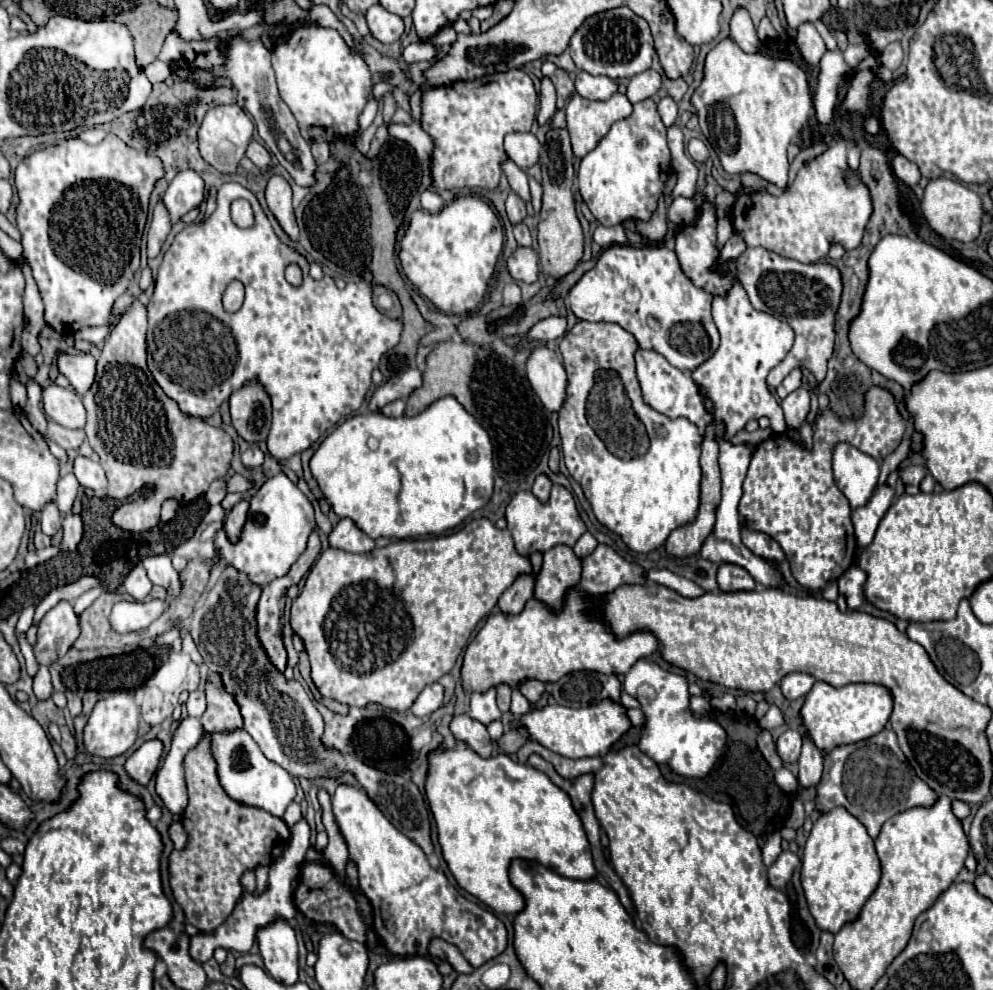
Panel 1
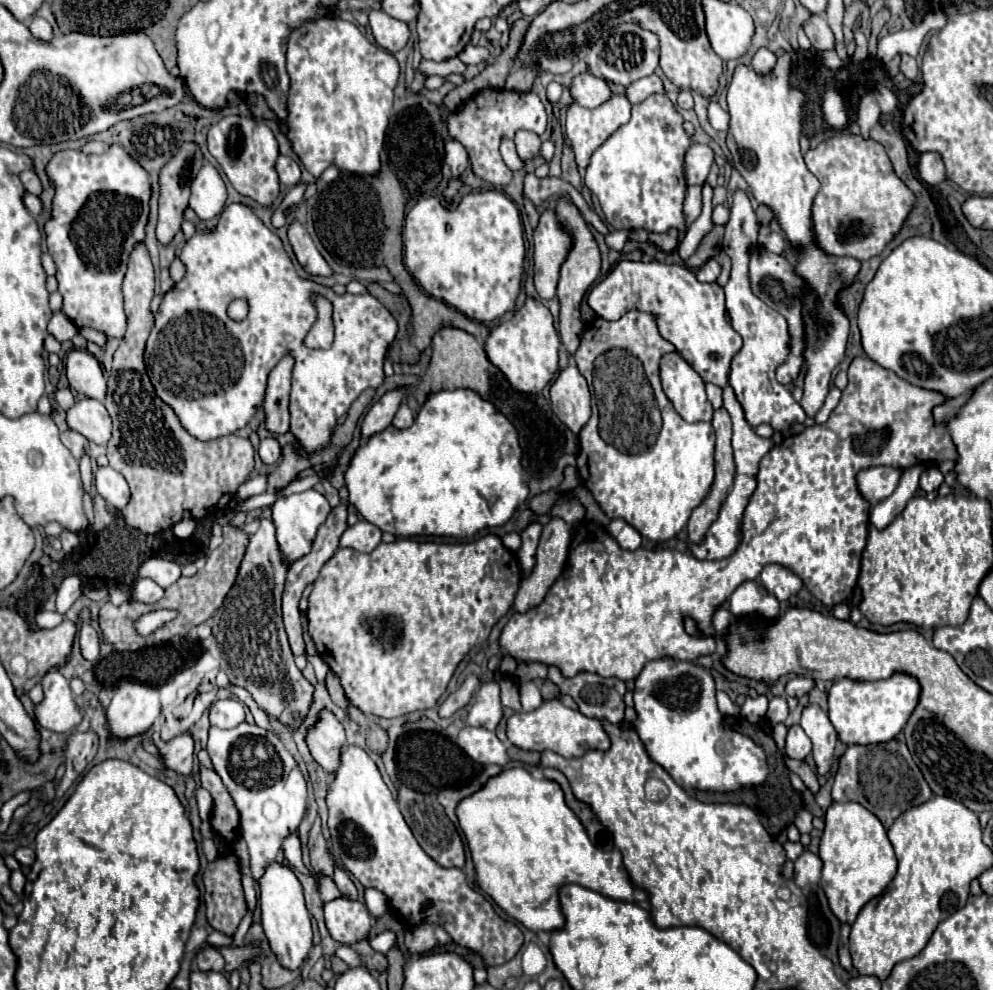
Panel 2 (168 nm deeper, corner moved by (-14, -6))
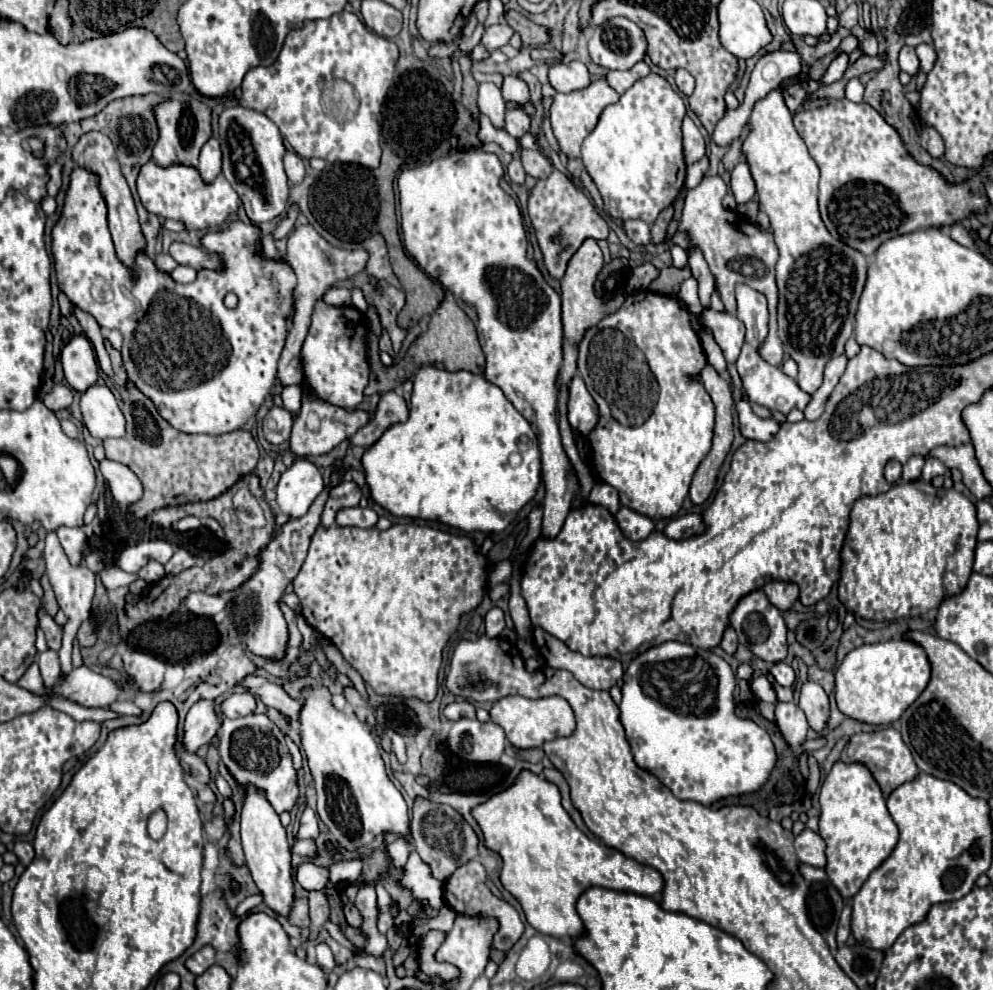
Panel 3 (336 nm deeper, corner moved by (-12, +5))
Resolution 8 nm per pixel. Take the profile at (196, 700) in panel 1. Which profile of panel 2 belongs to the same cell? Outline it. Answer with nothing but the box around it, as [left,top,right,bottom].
[210,700,244,728]

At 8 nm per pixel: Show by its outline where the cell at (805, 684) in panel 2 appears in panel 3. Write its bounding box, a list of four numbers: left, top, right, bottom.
[770,661,794,687]

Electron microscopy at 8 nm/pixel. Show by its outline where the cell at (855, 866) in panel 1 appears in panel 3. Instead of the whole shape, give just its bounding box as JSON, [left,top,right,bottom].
[820,761,898,897]

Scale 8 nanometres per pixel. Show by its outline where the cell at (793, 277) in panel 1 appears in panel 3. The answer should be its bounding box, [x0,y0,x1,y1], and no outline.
[672,175,782,365]

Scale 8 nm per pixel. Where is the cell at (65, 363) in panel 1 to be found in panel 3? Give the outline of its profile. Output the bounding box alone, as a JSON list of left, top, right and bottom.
[62,335,98,391]

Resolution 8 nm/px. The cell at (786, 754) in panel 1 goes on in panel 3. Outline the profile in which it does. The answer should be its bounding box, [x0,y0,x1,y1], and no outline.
[774,703,808,749]

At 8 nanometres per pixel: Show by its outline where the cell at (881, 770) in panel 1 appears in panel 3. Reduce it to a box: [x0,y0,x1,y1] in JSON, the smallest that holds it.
[840,727,918,797]

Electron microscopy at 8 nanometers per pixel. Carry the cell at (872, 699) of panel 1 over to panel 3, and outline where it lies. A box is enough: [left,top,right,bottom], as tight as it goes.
[836,639,930,725]

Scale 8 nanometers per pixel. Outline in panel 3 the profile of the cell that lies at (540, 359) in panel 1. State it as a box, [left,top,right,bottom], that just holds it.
[568,375,598,435]

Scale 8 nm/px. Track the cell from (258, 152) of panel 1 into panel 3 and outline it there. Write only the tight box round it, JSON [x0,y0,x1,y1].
[284,151,304,185]

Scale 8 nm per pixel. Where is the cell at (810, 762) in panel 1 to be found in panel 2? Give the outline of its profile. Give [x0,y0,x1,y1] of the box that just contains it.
[800,704,838,776]

